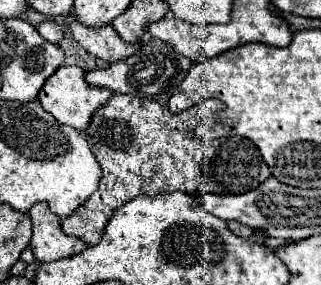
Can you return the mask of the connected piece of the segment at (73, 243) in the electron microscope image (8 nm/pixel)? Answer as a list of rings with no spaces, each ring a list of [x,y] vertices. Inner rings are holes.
[[[36,203],[28,211],[32,221],[30,247],[40,263],[78,255],[86,249],[86,243],[78,237],[68,237],[60,229],[60,217],[56,217],[46,203]]]

